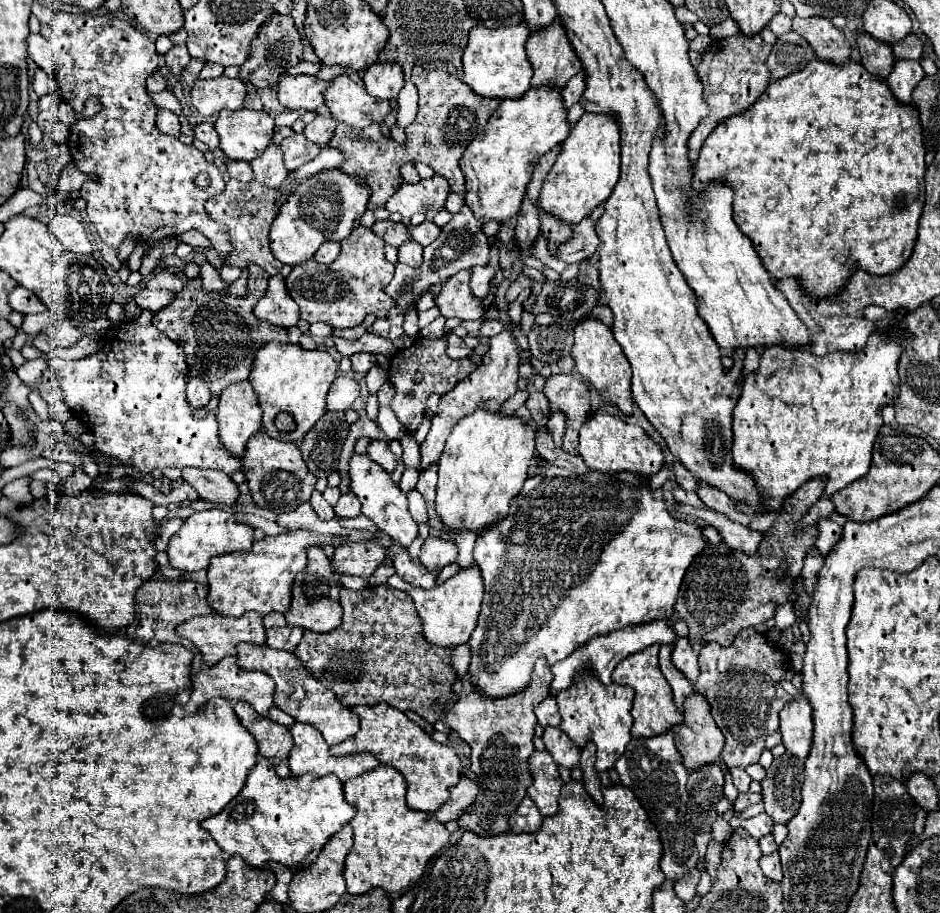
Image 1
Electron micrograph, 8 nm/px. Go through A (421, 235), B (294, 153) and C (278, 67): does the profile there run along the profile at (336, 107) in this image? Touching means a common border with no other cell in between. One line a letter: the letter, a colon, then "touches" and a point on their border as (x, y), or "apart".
A: apart
B: apart
C: apart

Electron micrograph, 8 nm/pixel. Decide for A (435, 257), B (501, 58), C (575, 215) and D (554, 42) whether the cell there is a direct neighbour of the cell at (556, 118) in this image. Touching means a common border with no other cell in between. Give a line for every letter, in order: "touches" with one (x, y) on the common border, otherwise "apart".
A: touches (473, 214)
B: touches (516, 98)
C: touches (568, 134)
D: touches (546, 85)

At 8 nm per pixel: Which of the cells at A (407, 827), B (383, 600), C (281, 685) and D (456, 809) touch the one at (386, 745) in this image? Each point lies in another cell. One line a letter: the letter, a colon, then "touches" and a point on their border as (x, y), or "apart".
A: touches (405, 789)
B: touches (378, 704)
C: touches (355, 732)
D: touches (449, 794)

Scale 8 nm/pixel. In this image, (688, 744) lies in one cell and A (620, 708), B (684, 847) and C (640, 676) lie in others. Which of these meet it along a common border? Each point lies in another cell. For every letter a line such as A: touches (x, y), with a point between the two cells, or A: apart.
A: apart
B: touches (677, 751)
C: touches (681, 722)

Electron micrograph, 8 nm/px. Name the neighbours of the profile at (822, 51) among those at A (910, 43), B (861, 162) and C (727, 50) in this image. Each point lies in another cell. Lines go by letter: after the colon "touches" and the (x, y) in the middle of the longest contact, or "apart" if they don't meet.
A: apart
B: touches (831, 62)
C: apart

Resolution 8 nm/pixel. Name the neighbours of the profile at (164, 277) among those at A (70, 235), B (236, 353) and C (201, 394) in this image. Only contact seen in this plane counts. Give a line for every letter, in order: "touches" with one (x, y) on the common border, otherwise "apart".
A: apart
B: touches (181, 290)
C: apart

